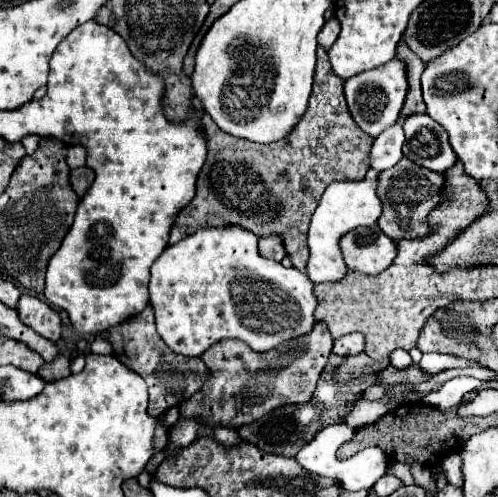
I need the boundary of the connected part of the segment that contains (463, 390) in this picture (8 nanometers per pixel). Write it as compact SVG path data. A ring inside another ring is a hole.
M454 377L450 381L446 381L440 387L440 391L432 391L430 395L426 395L424 401L432 407L438 407L438 409L458 407L464 401L464 397L468 393L478 391L480 385L482 385L482 381L474 379L474 377Z

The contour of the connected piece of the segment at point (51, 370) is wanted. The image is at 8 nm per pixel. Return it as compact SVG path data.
M58 355L56 361L52 363L44 363L44 367L40 369L40 377L44 381L58 381L70 375L70 361L64 355Z

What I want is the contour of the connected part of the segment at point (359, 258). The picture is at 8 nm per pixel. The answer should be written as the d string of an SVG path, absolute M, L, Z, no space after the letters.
M378 225L358 227L346 233L340 241L344 261L350 271L376 275L390 267L398 249L396 241L386 237Z

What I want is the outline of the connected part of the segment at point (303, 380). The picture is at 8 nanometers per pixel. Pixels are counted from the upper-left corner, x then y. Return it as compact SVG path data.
M316 323L310 335L284 343L268 353L256 353L246 343L236 339L224 339L210 347L202 359L210 369L204 379L204 387L194 393L186 403L180 403L178 411L184 419L200 419L208 427L242 427L258 421L268 411L288 405L310 401L318 377L324 371L332 353L332 335L324 323Z

